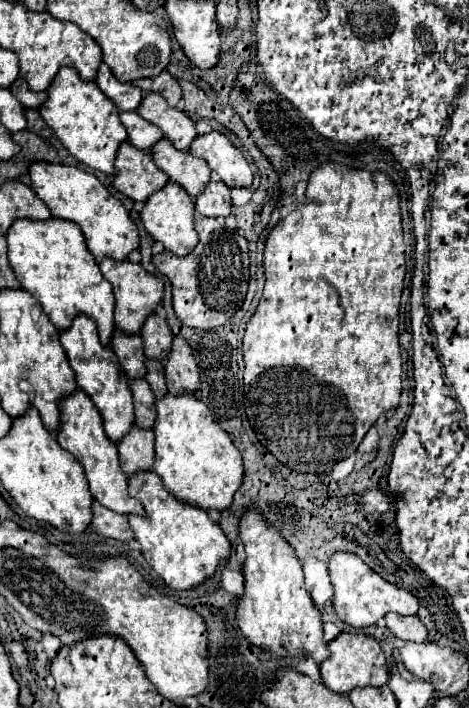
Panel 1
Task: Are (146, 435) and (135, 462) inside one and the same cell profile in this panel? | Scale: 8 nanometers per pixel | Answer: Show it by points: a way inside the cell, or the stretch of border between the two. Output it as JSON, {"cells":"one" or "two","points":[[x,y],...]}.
{"cells":"one","points":[[146,449]]}

